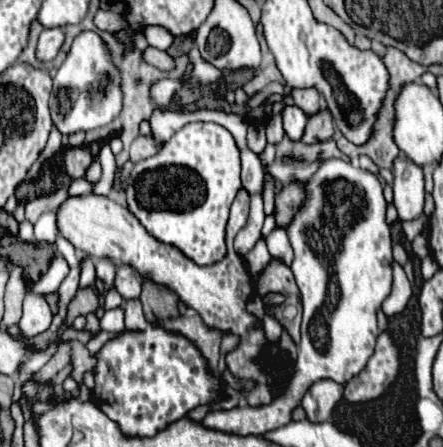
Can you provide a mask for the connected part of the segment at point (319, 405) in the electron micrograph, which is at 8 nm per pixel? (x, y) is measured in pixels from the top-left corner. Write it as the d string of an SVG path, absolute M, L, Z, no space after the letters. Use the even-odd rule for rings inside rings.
M317 380L301 400L301 406L307 412L311 422L325 422L333 412L335 404L343 396L343 386L335 384L333 380ZM307 402L307 404L305 404Z

